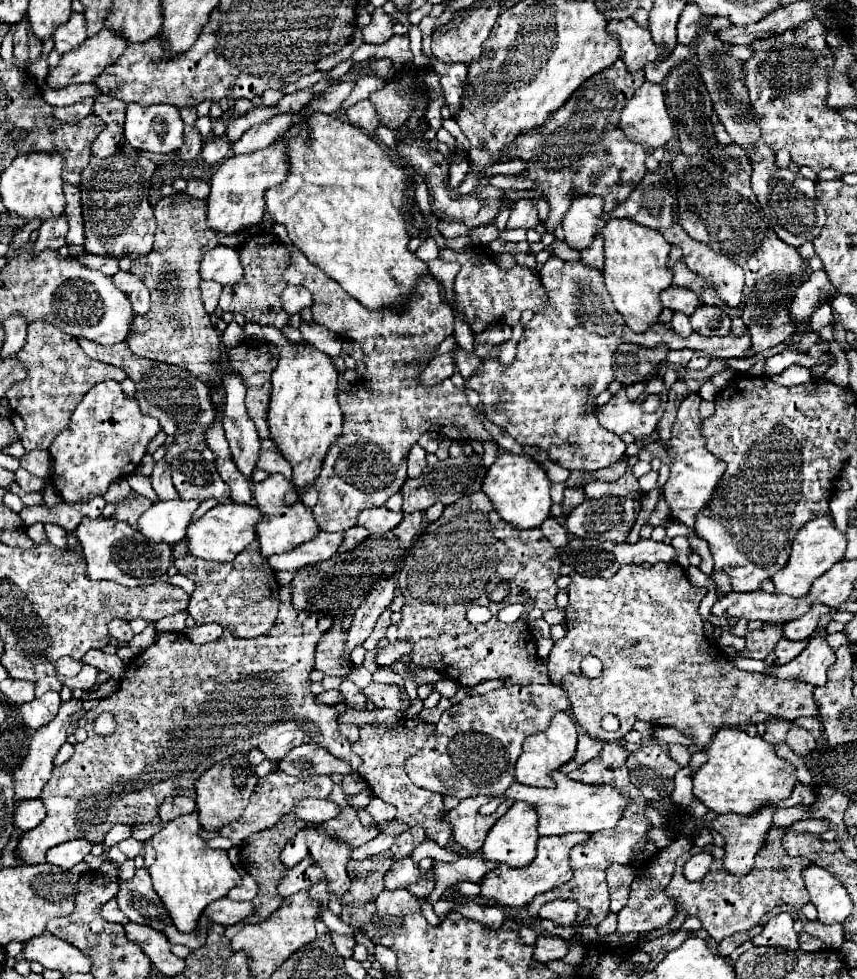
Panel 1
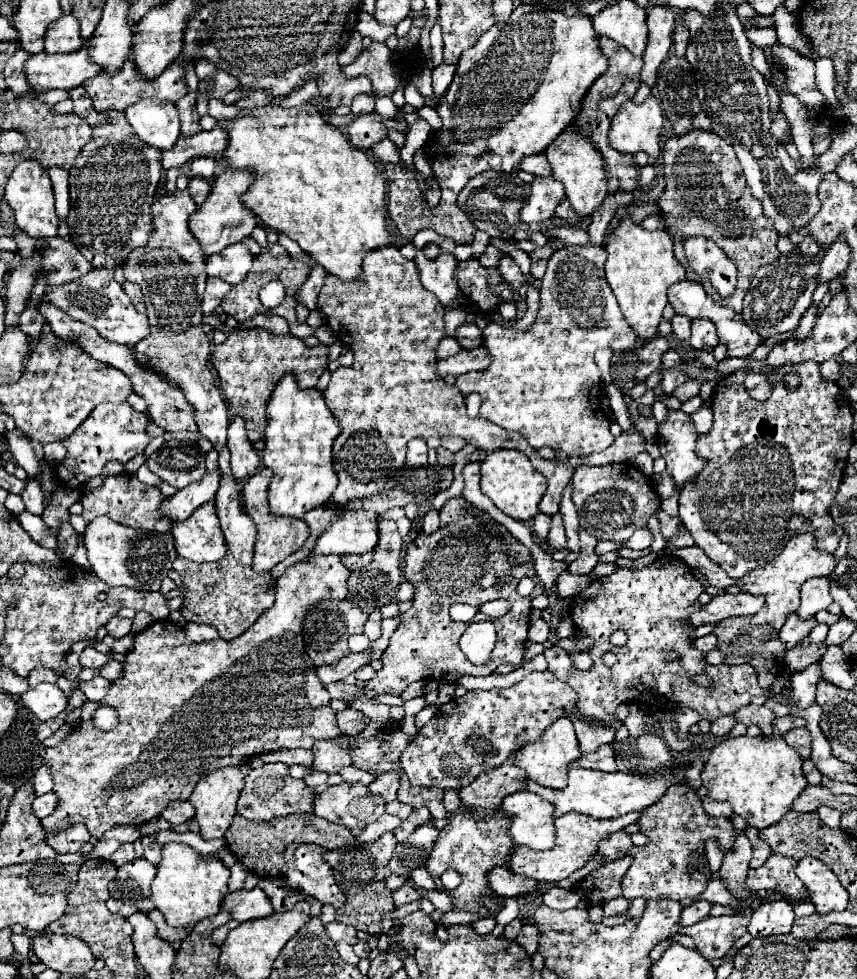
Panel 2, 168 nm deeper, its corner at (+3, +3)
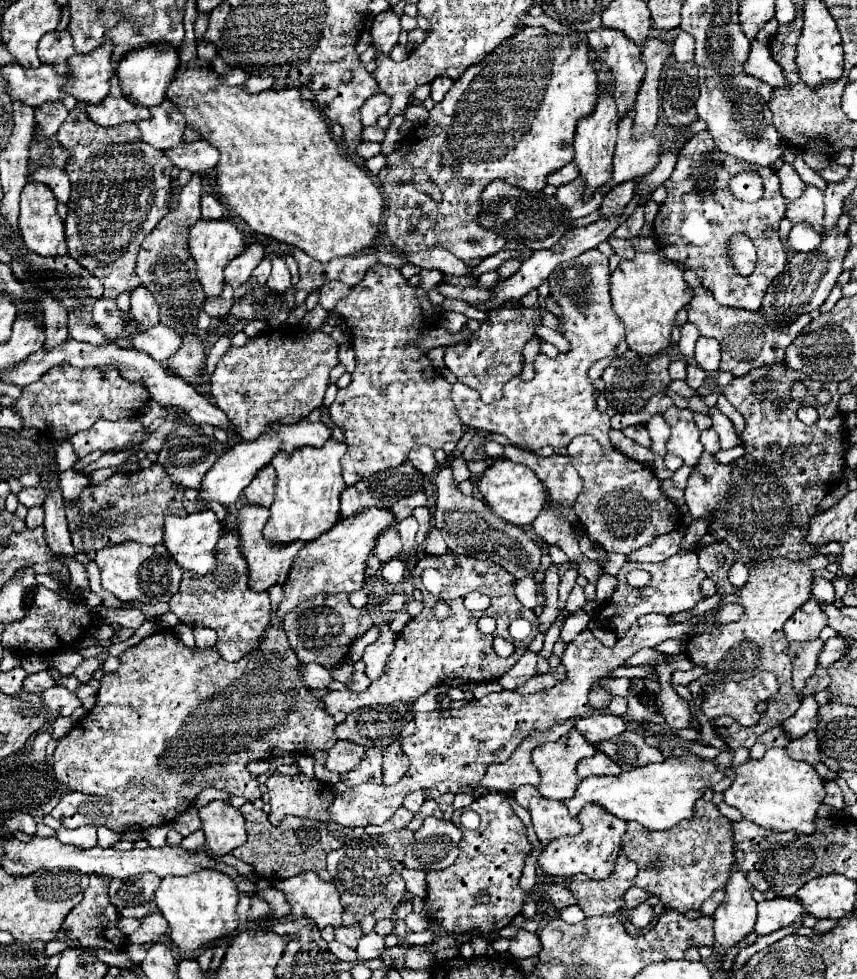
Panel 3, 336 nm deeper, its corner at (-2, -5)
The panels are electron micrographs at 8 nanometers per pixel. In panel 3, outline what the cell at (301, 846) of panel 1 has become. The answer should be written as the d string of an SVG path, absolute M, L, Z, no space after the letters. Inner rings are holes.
M305 872L301 876L275 882L275 886L285 892L293 906L287 920L309 918L319 930L325 926L341 926L343 906L333 882L323 882L315 872Z

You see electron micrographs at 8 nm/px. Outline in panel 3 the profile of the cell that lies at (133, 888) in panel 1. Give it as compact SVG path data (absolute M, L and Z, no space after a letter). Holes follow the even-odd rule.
M141 874L141 876L129 876L125 880L115 878L111 880L109 888L109 900L111 904L121 910L125 906L139 906L143 902L151 902L155 898L155 890L159 886L161 878L153 874Z

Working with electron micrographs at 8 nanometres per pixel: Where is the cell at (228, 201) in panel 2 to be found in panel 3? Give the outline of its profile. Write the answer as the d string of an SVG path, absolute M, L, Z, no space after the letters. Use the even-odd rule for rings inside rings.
M199 220L189 232L189 250L191 250L191 258L197 264L197 280L201 282L205 296L211 298L221 294L225 286L223 268L229 264L229 260L233 260L245 250L245 242L241 232L229 220Z

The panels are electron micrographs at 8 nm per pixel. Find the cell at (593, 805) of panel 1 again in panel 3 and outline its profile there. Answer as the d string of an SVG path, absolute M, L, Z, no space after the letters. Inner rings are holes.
M685 754L685 756L671 756L659 764L647 764L647 766L641 766L641 768L633 768L629 772L621 772L617 776L589 776L585 780L579 782L579 788L575 792L575 796L571 800L565 800L567 808L569 808L569 814L571 816L577 816L579 810L585 806L585 804L599 804L601 808L605 808L607 812L619 816L621 820L635 820L639 824L643 824L645 828L653 828L653 830L667 830L671 826L675 826L677 822L681 822L683 818L689 818L693 816L693 808L695 808L695 802L719 780L723 780L725 774L719 772L711 760L703 760L695 754Z

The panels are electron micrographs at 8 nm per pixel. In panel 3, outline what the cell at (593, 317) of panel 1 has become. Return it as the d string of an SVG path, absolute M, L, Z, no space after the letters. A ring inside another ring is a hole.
M599 250L583 252L577 260L559 264L547 282L553 290L555 302L563 308L563 320L559 320L559 324L563 328L563 336L571 342L571 350L557 358L539 354L533 362L535 378L525 382L521 376L515 376L505 384L503 398L493 404L483 404L479 392L461 382L453 384L451 400L455 402L463 424L503 434L511 442L529 450L539 450L543 446L563 448L579 434L589 434L599 440L601 446L609 448L609 416L595 408L595 388L587 378L591 364L599 358L611 356L617 344L625 340L625 328L613 312L609 298L609 258ZM573 322L583 322L583 326Z

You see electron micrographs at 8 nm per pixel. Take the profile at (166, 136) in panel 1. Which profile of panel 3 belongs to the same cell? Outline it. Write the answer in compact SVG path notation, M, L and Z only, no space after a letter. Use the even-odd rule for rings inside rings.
M165 100L163 104L149 108L149 112L151 118L139 122L139 130L147 144L159 150L167 150L183 142L185 118L173 102Z

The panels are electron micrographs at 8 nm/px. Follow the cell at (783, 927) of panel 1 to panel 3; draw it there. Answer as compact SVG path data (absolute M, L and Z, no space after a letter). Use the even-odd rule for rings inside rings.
M773 898L773 900L761 900L757 904L757 912L759 914L755 934L761 936L797 922L803 912L803 906L793 898Z

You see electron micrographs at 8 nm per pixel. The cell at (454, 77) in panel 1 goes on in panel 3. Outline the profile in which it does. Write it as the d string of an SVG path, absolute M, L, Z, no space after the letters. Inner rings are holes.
M435 78L431 82L431 100L433 102L441 102L445 98L445 94L449 92L451 86L453 86L451 78Z

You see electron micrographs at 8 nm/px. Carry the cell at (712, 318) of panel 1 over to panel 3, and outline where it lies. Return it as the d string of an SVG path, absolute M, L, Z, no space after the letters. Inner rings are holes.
M701 336L697 340L697 346L695 346L695 362L707 370L707 372L713 372L719 368L719 358L721 358L721 348L717 344L715 338L707 338L707 336Z

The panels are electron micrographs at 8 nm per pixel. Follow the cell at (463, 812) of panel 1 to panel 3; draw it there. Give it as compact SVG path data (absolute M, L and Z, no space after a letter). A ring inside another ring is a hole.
M567 720L565 724L555 724L549 732L531 732L513 752L513 756L501 764L491 764L481 784L487 790L495 792L515 792L523 784L539 784L539 772L531 764L531 752L545 742L555 742L559 738L569 736L569 730L575 726L575 720Z

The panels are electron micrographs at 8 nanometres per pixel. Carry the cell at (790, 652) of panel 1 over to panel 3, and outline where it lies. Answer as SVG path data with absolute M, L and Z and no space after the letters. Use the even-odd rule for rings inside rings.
M809 598L787 622L785 636L789 642L805 642L819 638L819 632L827 626L827 614L819 608L819 604Z

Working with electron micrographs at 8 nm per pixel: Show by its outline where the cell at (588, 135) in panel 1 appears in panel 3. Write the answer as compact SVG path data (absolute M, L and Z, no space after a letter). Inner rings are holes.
M613 28L589 30L587 32L587 38L589 38L589 44L595 48L597 60L603 60L611 68L611 72L615 76L615 92L613 92L613 98L617 102L619 116L625 116L635 106L635 98L637 98L639 86L641 86L643 76L645 76L645 66L641 62L641 52L639 52L641 48L637 48L623 32L617 32Z

